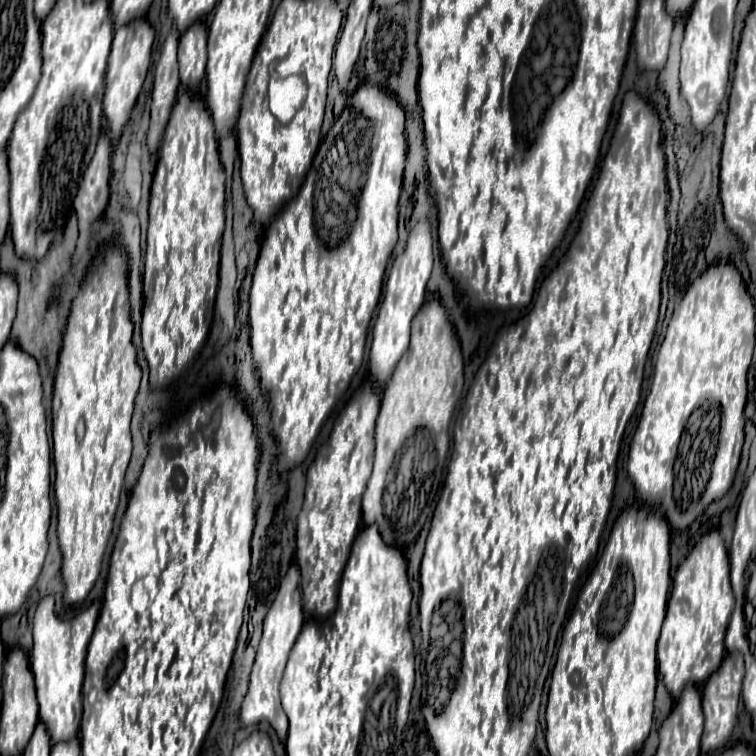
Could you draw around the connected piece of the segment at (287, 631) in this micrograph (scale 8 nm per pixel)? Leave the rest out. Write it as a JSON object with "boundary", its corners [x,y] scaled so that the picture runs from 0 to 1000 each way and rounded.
{"boundary":[[[385,746],[374,770],[369,772],[366,788],[364,788],[356,810],[351,812],[348,841],[345,841],[345,849],[340,857],[340,870],[337,870],[335,889],[332,889],[329,915],[319,934],[319,955],[324,960],[356,955],[372,979],[377,979],[377,974],[380,974],[380,947],[377,947],[377,942],[372,937],[372,926],[369,926],[369,902],[374,894],[374,884],[380,878],[382,860],[390,852],[390,847],[398,836],[398,828],[401,828],[401,788],[398,788],[396,767],[398,767],[396,751],[390,746]]]}

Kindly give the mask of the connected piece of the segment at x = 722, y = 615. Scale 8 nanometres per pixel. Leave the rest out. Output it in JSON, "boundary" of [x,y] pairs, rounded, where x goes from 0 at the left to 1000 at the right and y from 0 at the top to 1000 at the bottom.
{"boundary":[[[940,701],[911,728],[890,762],[882,815],[869,849],[872,889],[890,923],[901,918],[906,905],[925,905],[951,884],[959,865],[956,844],[967,807],[970,783],[964,772],[964,735],[951,704]]]}

